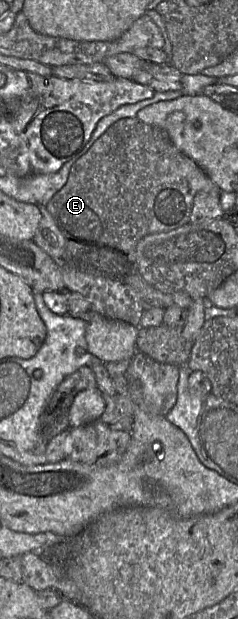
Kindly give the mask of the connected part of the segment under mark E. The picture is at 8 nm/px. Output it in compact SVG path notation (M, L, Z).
M127 117L110 125L88 151L75 161L67 182L45 208L64 238L63 258L69 266L131 287L137 293L143 310L171 306L188 309L193 299L186 292L165 293L142 278L135 250L142 238L189 223L194 197L198 192L220 195L222 191L192 159L175 147L164 128L146 124L137 117Z

